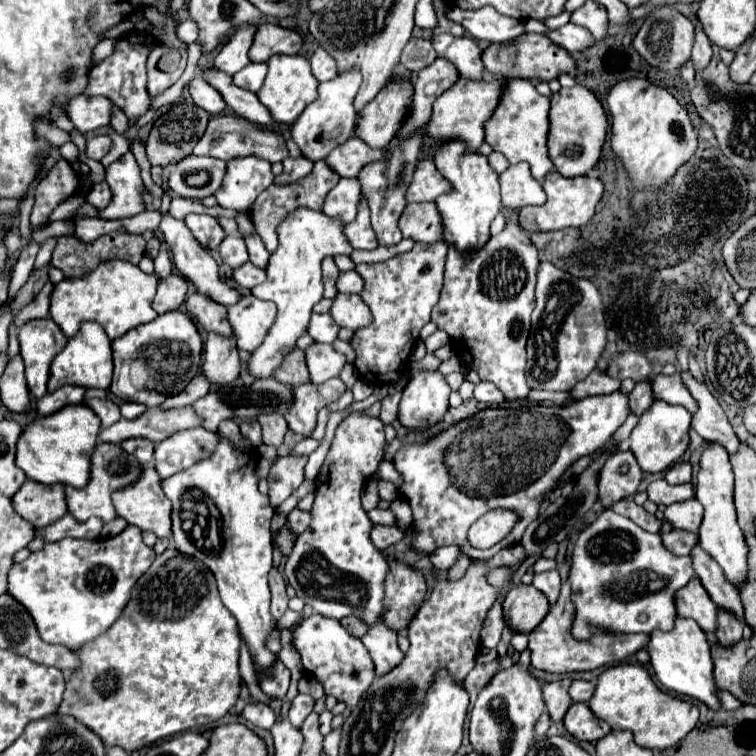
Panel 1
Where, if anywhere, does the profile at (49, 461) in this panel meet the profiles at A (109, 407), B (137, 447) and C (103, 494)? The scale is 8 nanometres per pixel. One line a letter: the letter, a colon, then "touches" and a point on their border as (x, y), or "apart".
A: touches (94, 413)
B: apart
C: touches (89, 471)

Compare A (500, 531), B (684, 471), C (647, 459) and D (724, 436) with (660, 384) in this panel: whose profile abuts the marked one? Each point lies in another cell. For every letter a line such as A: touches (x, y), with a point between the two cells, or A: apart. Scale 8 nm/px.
A: apart
B: apart
C: touches (675, 404)
D: touches (690, 393)

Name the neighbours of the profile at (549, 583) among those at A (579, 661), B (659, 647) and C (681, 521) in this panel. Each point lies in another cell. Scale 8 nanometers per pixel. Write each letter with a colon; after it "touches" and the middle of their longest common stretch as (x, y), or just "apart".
A: touches (558, 595)
B: apart
C: apart

